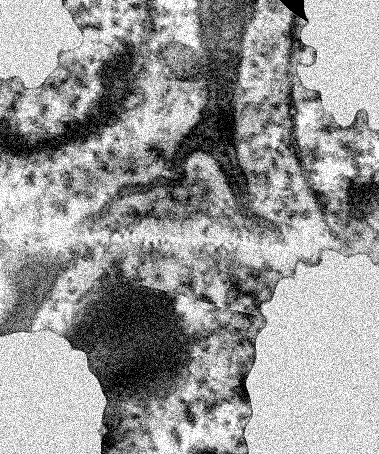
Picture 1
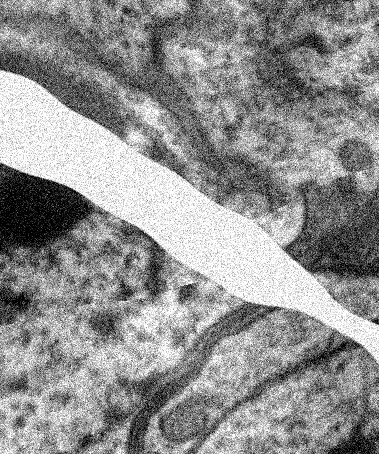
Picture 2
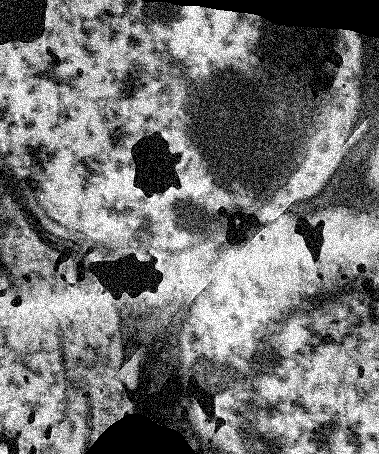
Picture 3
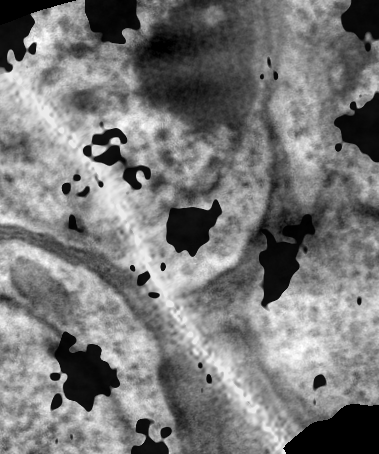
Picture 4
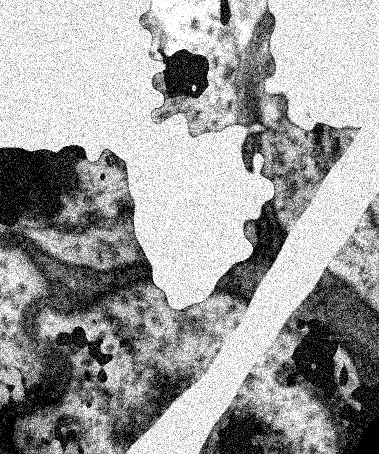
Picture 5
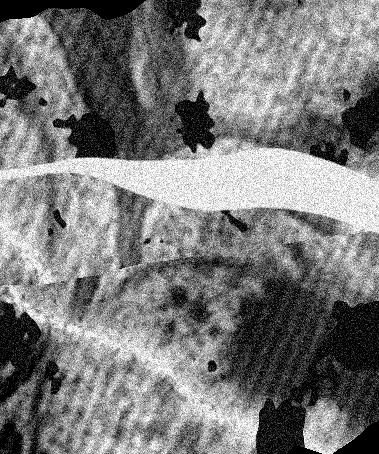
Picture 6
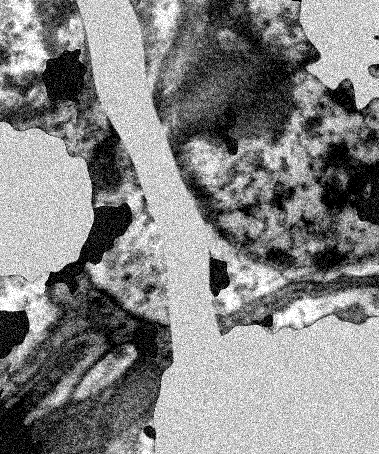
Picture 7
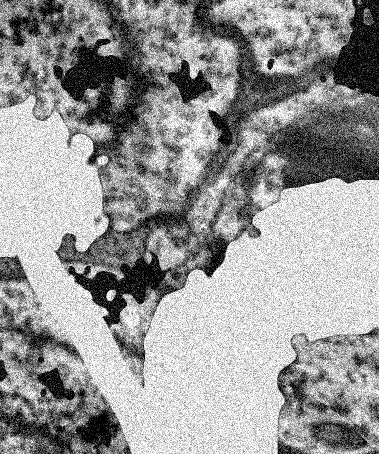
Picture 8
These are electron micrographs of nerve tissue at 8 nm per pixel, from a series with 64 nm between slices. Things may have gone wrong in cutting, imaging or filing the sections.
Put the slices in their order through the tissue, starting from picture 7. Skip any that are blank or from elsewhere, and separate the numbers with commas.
7, 4, 6, 5, 2, 8, 3, 1

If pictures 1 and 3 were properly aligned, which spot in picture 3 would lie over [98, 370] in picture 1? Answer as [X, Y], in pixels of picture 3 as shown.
[280, 98]

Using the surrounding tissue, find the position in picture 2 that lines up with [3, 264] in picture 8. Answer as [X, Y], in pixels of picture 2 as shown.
[373, 250]

